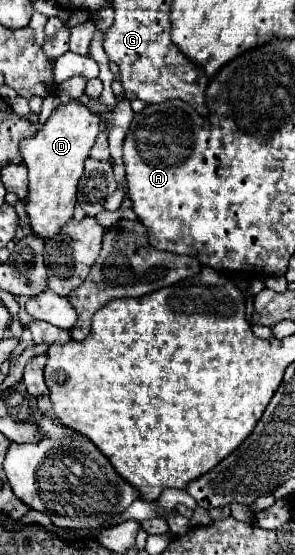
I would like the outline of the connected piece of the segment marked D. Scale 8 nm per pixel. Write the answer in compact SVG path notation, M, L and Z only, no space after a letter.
M77 101L65 103L53 111L49 121L31 139L23 139L19 145L25 167L29 169L29 193L25 197L25 213L33 235L41 239L55 237L61 227L73 217L77 203L77 183L83 175L83 161L99 133L99 117Z

